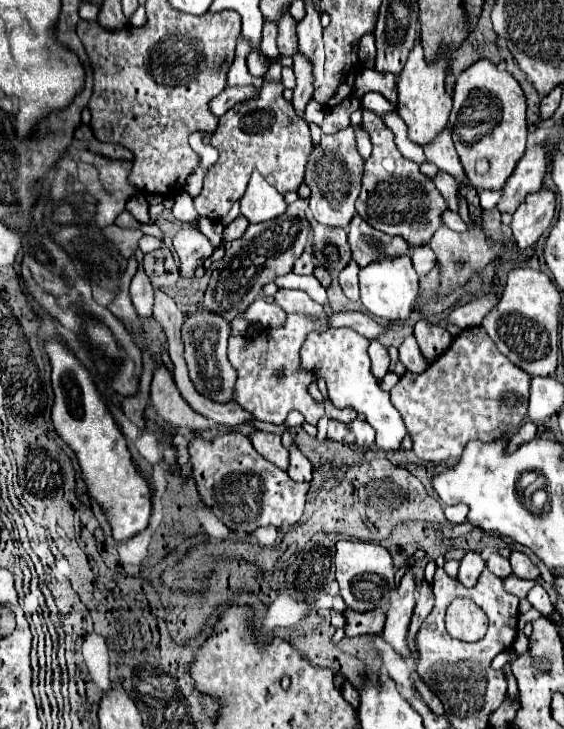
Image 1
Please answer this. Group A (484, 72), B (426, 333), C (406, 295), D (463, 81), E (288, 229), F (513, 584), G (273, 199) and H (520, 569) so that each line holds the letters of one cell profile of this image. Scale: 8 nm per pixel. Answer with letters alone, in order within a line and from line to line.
A D
B
C
E
F
G
H

